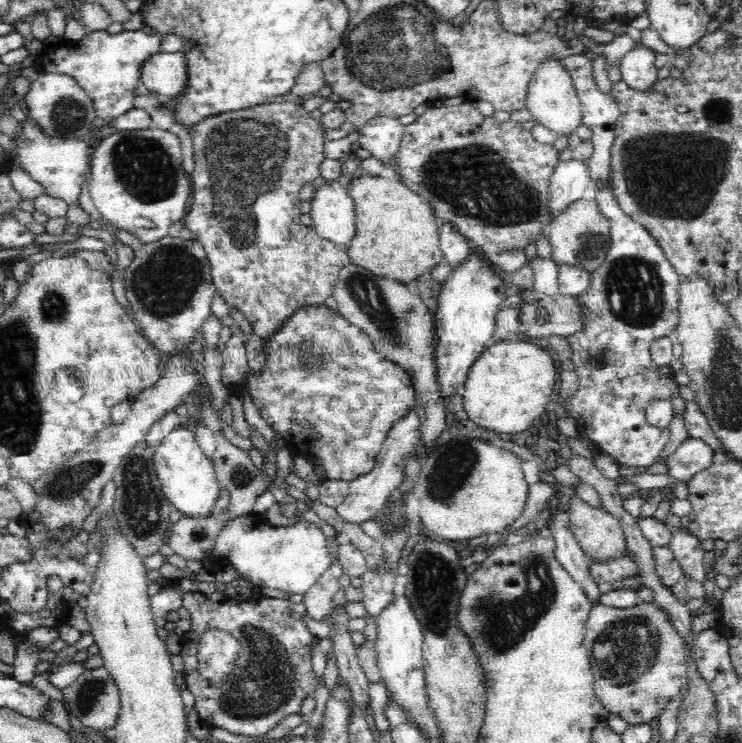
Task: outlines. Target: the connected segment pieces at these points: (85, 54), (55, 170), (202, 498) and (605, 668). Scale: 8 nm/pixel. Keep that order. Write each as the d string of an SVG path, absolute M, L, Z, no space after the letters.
M124 30L117 34L106 31L86 33L81 39L69 39L60 36L59 41L53 44L45 44L43 49L32 57L29 63L40 72L68 73L74 81L92 99L95 108L93 126L101 128L113 124L115 118L126 114L134 107L136 99L135 90L141 79L142 66L150 58L160 51L162 44L162 32L153 35L142 30Z
M26 121L21 125L22 133L13 138L16 149L11 153L11 162L15 162L42 185L46 195L59 198L69 206L79 202L78 196L82 192L82 184L88 180L90 171L89 147L82 136L49 136L33 121Z
M182 425L168 434L156 449L152 462L162 493L174 508L192 519L211 516L222 489L217 482L213 461L206 458L192 430Z
M656 602L632 608L594 604L585 626L584 645L589 649L595 695L608 713L620 715L629 725L658 718L688 682L686 645L668 611Z

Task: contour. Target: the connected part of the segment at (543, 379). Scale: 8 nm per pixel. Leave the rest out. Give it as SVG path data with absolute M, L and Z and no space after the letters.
M500 341L482 351L470 366L464 392L469 420L496 432L524 432L548 406L558 380L550 353L527 341Z

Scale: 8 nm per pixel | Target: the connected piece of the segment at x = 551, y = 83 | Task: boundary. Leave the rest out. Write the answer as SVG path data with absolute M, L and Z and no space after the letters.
M562 59L546 60L534 74L528 88L526 108L532 112L536 122L540 122L556 134L568 136L570 132L576 132L582 123L581 103L574 89L572 76L566 72L566 67L562 67Z

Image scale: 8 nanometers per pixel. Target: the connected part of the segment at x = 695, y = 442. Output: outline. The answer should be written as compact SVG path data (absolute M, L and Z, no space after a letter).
M688 437L675 449L670 458L666 458L668 475L674 478L675 484L687 483L698 472L705 471L713 464L714 450L701 438Z

